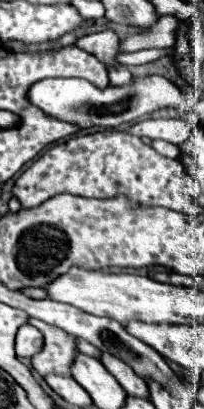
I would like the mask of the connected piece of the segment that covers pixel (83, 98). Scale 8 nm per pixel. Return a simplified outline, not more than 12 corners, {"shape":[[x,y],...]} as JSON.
{"shape":[[161,75],[99,91],[85,79],[43,79],[27,97],[81,129],[119,127],[183,93]]}

